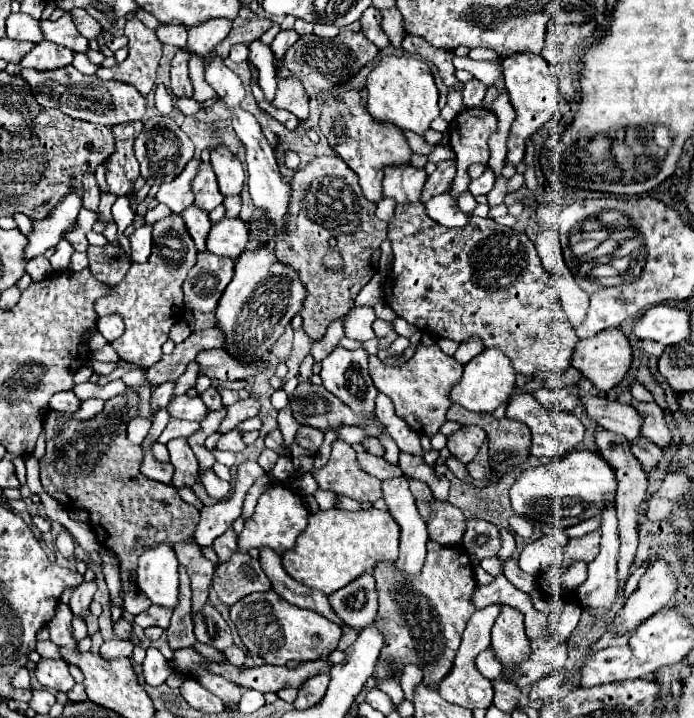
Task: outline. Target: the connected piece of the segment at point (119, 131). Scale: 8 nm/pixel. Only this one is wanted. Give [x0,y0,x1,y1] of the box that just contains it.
[106,121,142,195]

